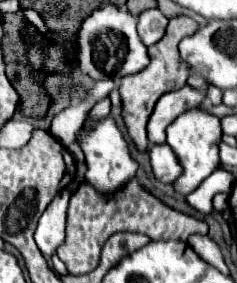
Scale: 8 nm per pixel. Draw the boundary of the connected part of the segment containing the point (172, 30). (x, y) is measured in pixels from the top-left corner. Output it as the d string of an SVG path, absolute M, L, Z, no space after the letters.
M176 17L176 19L170 19L164 37L162 37L158 43L154 43L154 45L148 47L148 57L150 57L148 67L146 67L144 71L136 73L136 75L124 77L122 83L120 83L122 119L124 119L124 125L126 125L126 129L128 129L128 135L130 135L130 139L134 141L134 145L136 145L138 151L146 151L146 147L148 147L146 123L148 123L148 117L150 117L152 111L154 111L156 101L158 101L164 93L168 93L168 91L182 89L182 87L186 85L186 79L190 77L188 67L184 67L184 63L180 63L178 43L180 43L182 37L192 35L192 31L196 31L196 29L198 29L198 23L192 21L190 17Z

